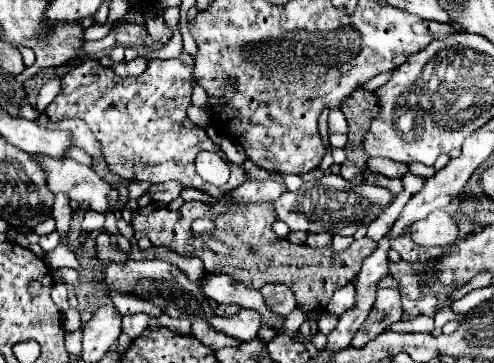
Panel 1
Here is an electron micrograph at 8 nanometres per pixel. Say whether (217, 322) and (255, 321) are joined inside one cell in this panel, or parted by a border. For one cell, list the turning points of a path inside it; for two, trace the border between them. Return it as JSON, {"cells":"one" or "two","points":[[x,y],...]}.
{"cells":"one","points":[[254,323]]}

